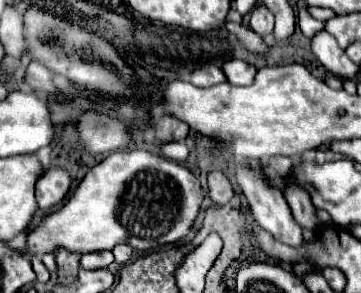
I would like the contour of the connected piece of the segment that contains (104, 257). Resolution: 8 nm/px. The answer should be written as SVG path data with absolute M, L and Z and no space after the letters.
M91 252L91 254L83 254L81 256L81 266L83 268L107 268L113 262L113 254L111 252Z

